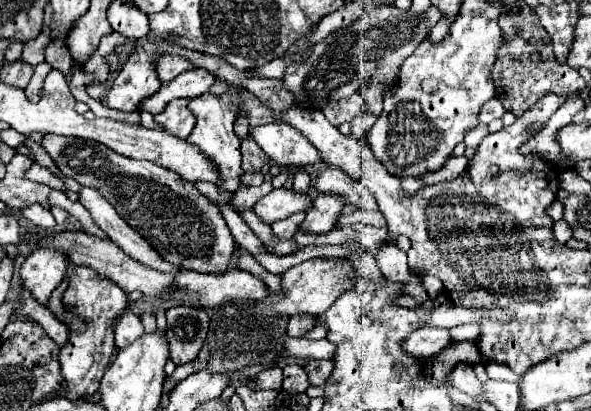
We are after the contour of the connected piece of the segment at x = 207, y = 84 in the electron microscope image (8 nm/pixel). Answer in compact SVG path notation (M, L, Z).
M193 68L183 74L179 74L175 80L163 84L159 92L153 98L147 98L143 102L141 110L149 110L151 114L159 114L167 102L175 98L187 98L187 96L199 96L207 92L215 84L217 76L205 68Z

